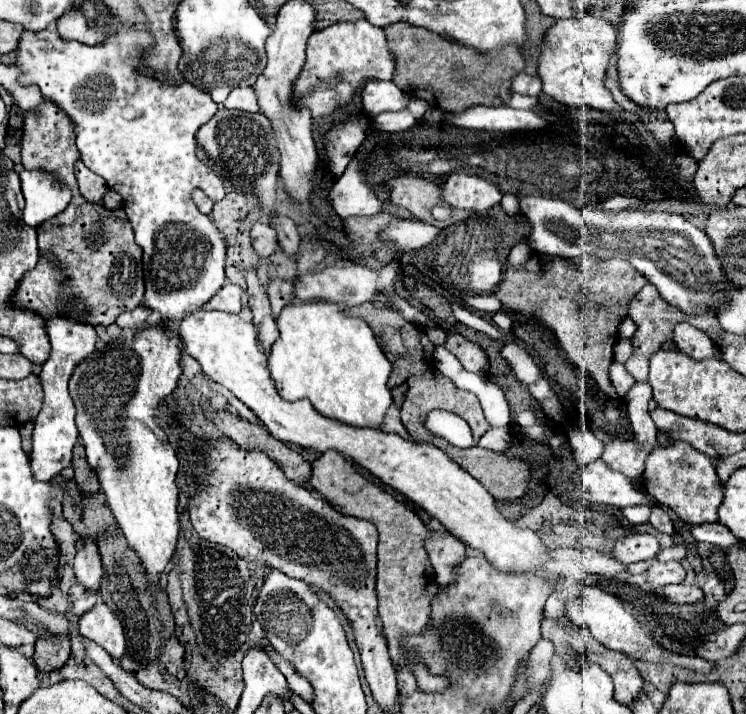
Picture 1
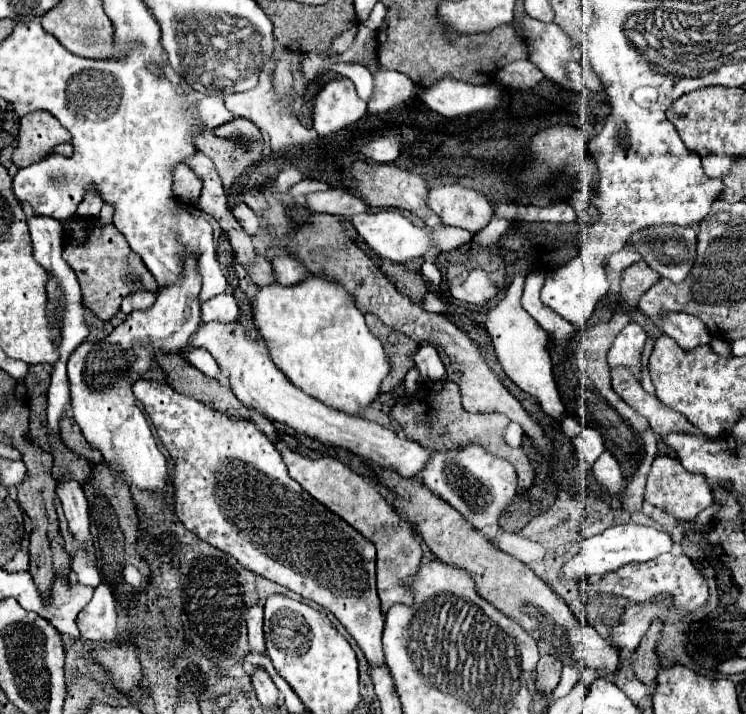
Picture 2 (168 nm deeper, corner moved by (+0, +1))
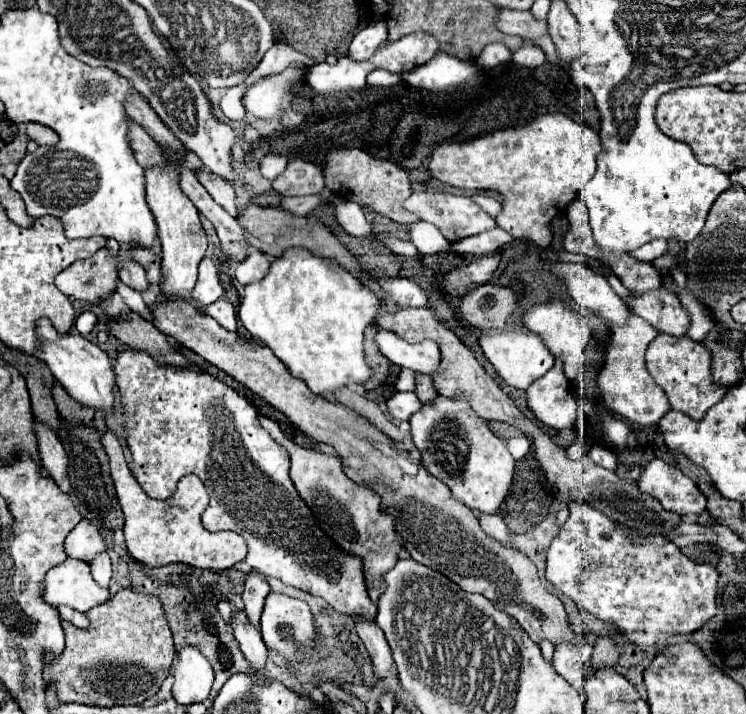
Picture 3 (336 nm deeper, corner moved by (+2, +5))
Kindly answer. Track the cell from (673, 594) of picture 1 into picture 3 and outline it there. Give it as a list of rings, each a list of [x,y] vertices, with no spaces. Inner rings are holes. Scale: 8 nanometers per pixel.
[[[598,637],[598,643],[592,655],[592,665],[600,665],[600,663],[614,665],[616,661],[618,661],[618,647],[610,641],[610,637]]]

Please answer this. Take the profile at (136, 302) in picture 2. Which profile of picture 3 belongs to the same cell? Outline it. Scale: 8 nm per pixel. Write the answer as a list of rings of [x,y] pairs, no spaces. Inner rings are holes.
[[[122,259],[118,275],[128,287],[132,287],[140,293],[148,289],[148,279],[146,279],[146,273],[144,273],[144,267],[140,263],[136,263],[134,259]]]

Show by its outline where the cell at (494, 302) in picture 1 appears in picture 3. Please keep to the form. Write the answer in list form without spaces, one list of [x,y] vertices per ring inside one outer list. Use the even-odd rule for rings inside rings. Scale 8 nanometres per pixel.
[[[290,247],[272,261],[266,277],[246,285],[238,317],[250,335],[268,345],[314,393],[328,395],[338,387],[362,385],[372,375],[362,351],[366,325],[372,325],[382,311],[396,311],[400,303],[402,307],[424,307],[426,295],[410,279],[372,277],[382,287],[382,295],[364,287],[360,279],[332,259]]]

